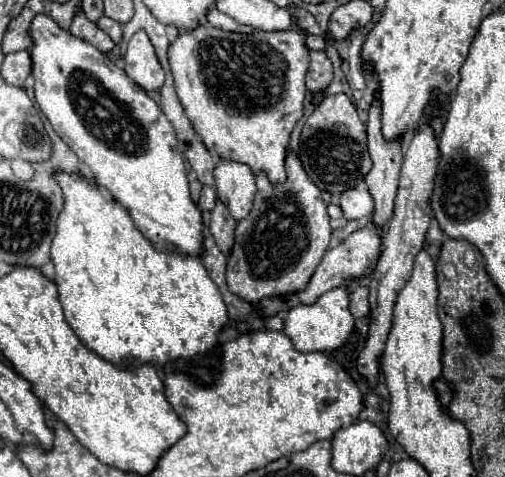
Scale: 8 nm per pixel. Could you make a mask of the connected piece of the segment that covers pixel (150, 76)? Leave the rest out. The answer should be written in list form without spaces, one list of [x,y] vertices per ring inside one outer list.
[[[143,30],[135,32],[129,40],[125,52],[125,74],[145,90],[159,90],[163,86],[165,72],[149,36]]]

